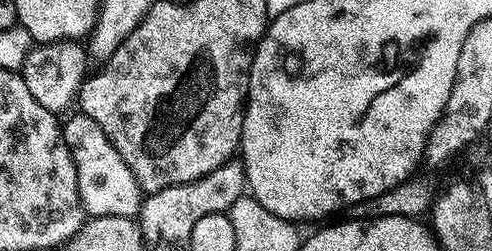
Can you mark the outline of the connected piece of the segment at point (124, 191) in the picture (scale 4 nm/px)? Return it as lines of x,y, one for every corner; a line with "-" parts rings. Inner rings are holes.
74,112
70,119
65,119
62,135
76,166
78,192
82,209
87,215
96,218
100,216
134,218
142,208
144,195
136,184
132,172
124,164
124,160
120,160
120,152
116,152
108,136
104,136
104,128
100,128
100,124
96,124
96,120
92,120
88,115

